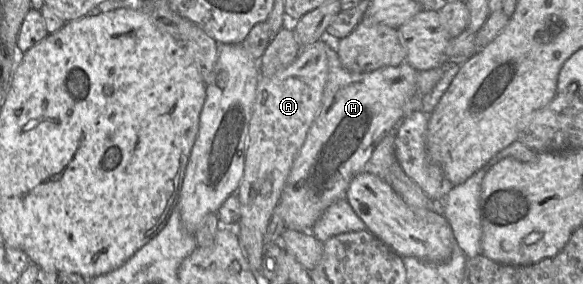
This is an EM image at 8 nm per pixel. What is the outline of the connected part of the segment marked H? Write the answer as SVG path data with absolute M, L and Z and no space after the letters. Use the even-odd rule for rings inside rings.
M330 41L327 47L328 76L320 111L307 132L275 207L288 229L310 232L330 205L346 199L352 179L365 171L375 147L400 123L419 73L406 61L367 73L350 72L342 66L334 42Z

